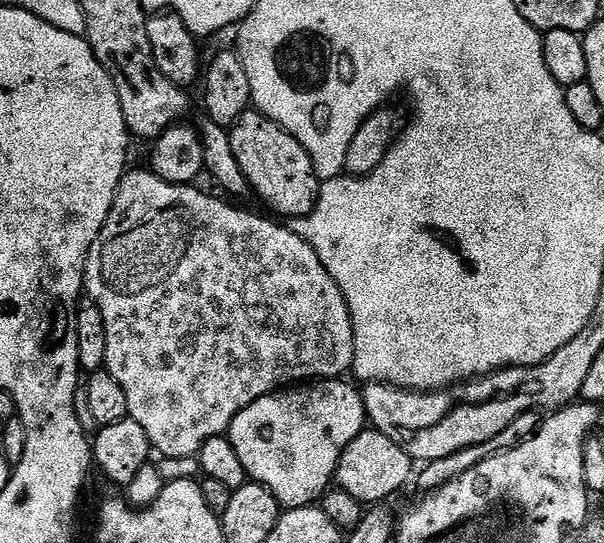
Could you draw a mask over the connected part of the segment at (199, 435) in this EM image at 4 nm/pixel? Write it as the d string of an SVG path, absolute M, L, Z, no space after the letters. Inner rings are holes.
M142 168L134 172L126 173L121 179L117 195L113 201L111 212L107 216L105 226L101 230L101 235L95 240L95 244L89 253L89 263L85 265L85 290L88 297L93 299L94 304L99 308L99 312L103 312L103 324L107 324L107 356L105 357L104 369L108 370L111 376L115 376L115 380L119 383L119 388L123 388L123 393L127 396L127 408L129 409L129 417L135 420L135 424L141 425L143 432L147 432L147 440L150 447L154 451L158 450L161 458L192 458L200 455L203 444L207 444L207 440L212 438L220 438L228 431L229 426L235 420L235 416L239 416L239 412L243 412L243 408L247 408L255 400L259 400L263 396L280 391L282 388L292 387L294 384L305 384L310 380L341 380L346 377L353 369L353 361L355 360L355 336L353 335L353 321L351 320L351 312L347 300L343 296L343 292L339 292L339 284L335 284L335 280L331 280L331 272L327 272L327 268L323 268L323 260L319 260L319 256L315 252L315 248L311 248L311 244L307 244L307 240L303 240L288 225L282 224L280 221L274 220L272 217L260 218L257 214L252 214L249 210L240 210L240 205L230 204L228 201L220 202L217 198L212 198L209 194L204 194L201 190L196 190L196 185L176 186L175 184L167 184L167 180L159 180L159 176L155 176L148 169Z

